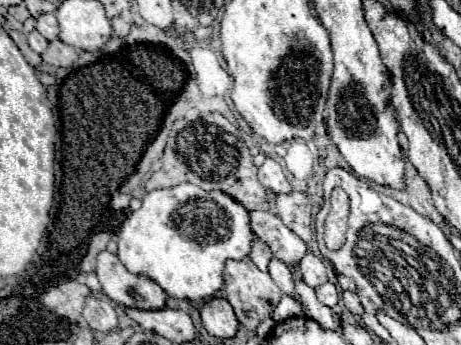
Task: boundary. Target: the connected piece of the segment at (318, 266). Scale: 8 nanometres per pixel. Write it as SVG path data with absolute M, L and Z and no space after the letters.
M306 252L306 256L300 260L300 272L302 272L304 282L308 286L312 286L312 288L322 286L328 280L324 260L318 258L318 256L314 256L312 252Z

